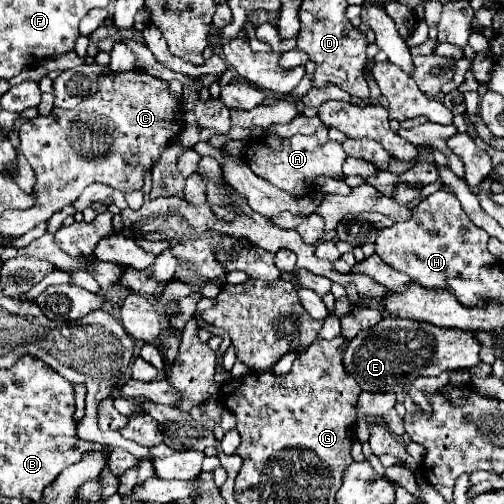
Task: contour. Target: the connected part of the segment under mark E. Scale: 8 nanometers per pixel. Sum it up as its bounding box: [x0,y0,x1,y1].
[343,316,481,392]

